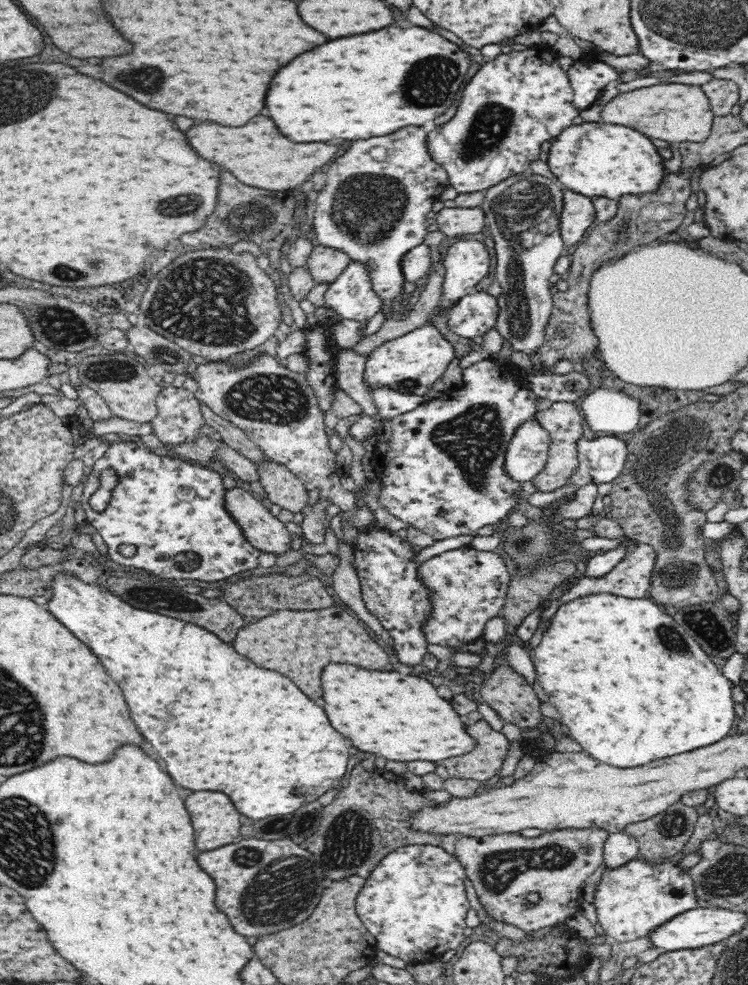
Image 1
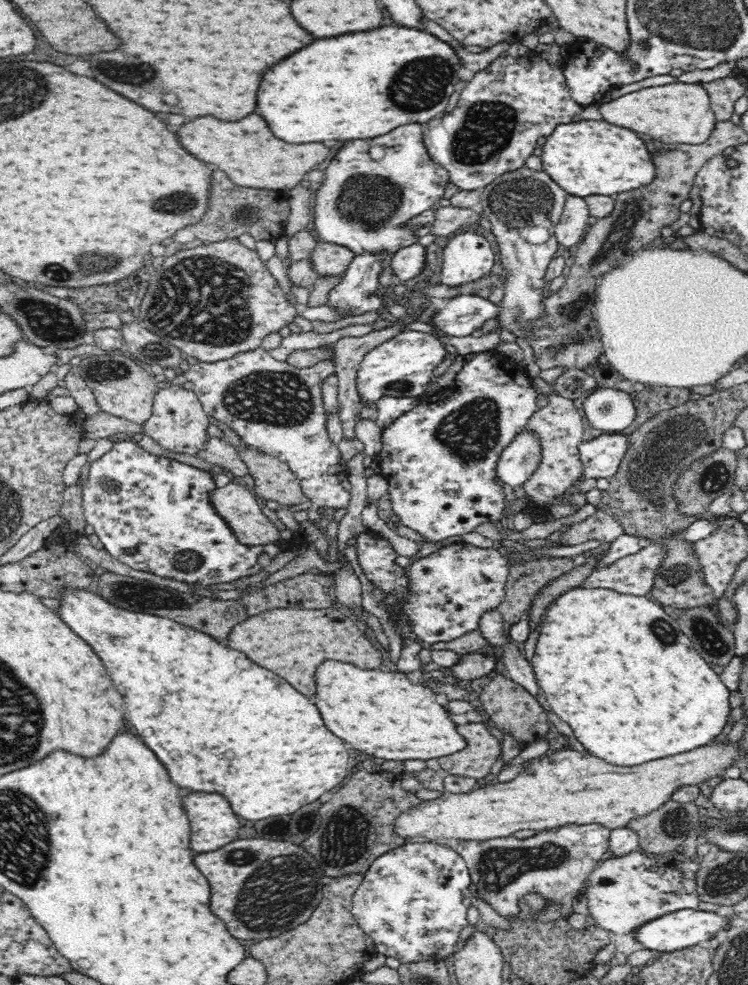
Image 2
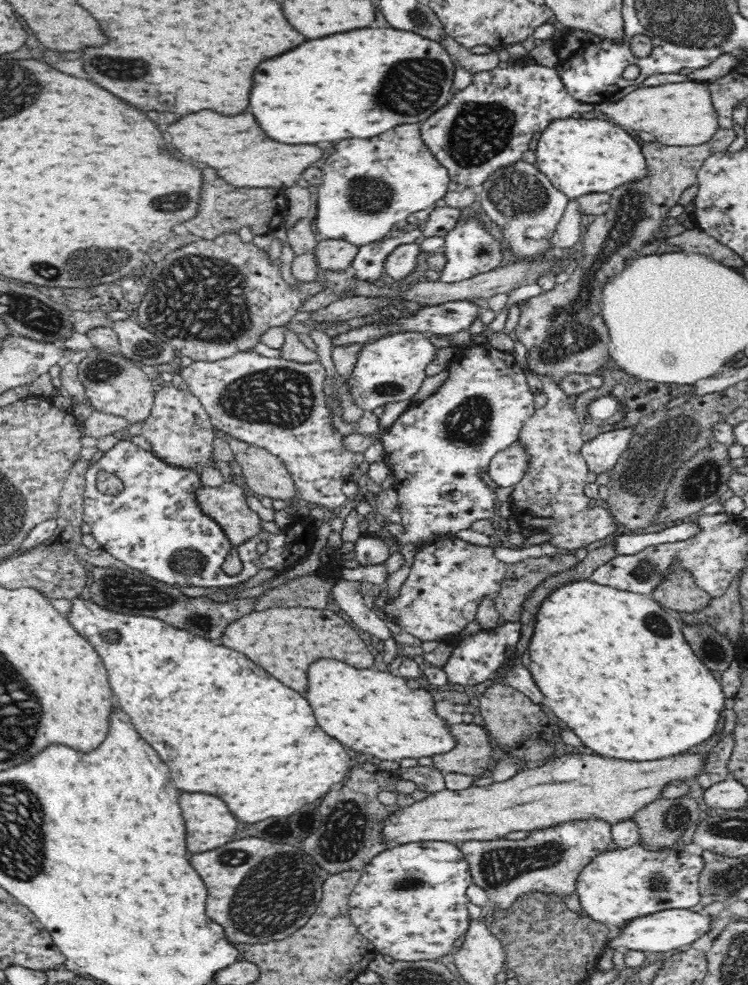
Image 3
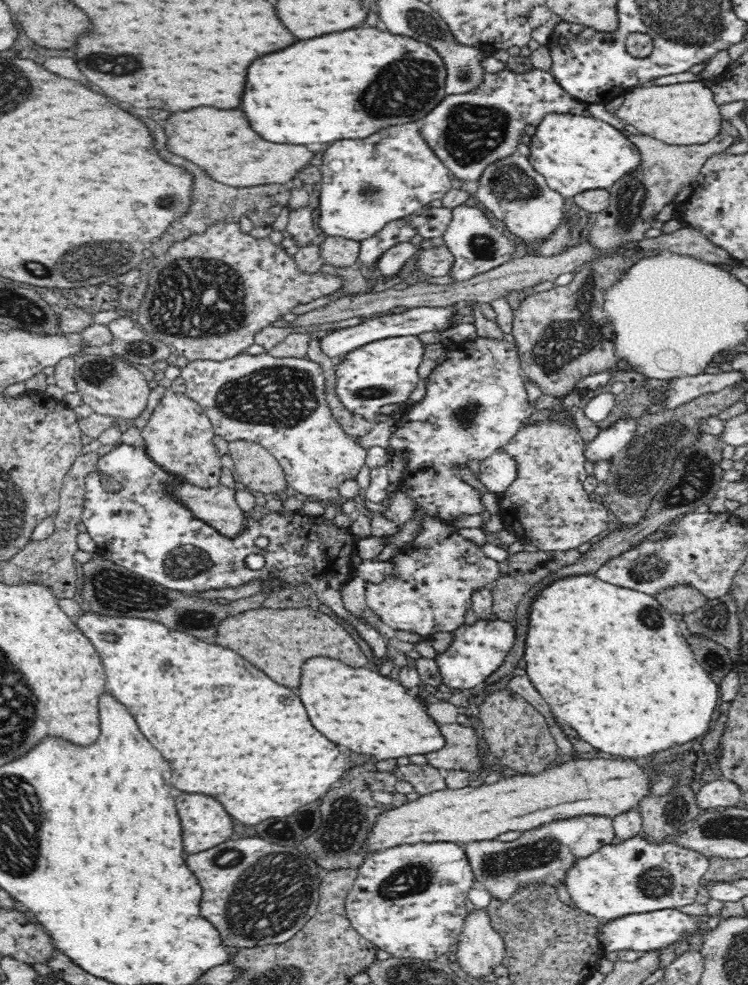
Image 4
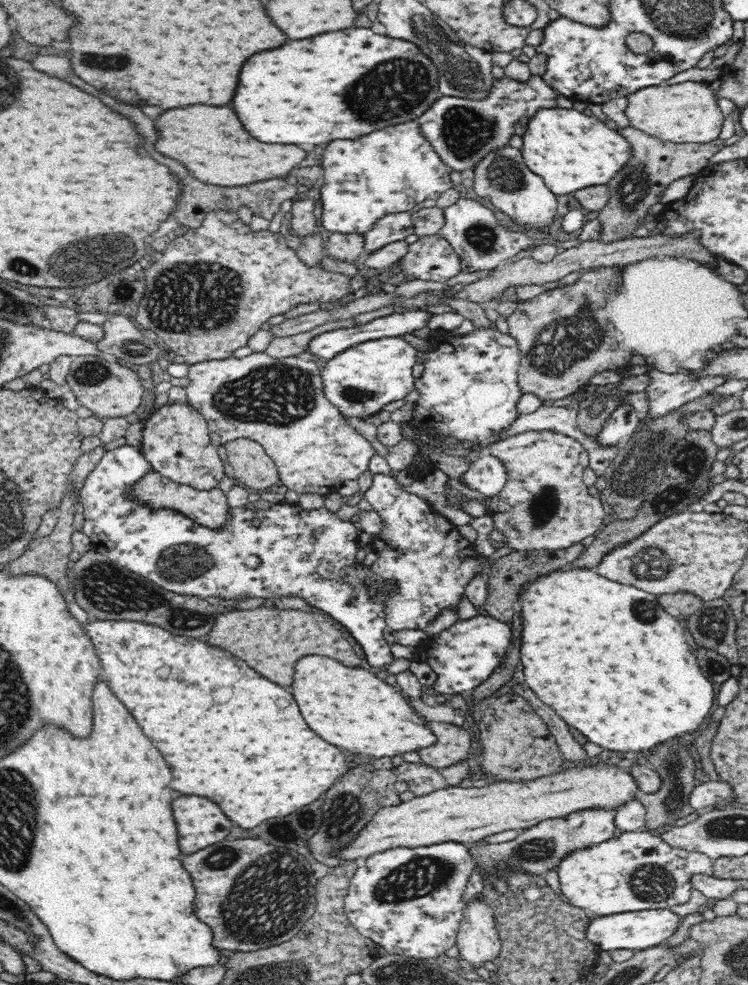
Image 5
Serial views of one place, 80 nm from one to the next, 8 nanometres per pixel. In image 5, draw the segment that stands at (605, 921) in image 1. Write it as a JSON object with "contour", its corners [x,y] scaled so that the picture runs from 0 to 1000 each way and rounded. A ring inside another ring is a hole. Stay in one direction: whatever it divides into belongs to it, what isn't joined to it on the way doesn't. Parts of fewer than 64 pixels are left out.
{"contour":[[[866,843],[853,844],[837,844],[830,845],[826,850],[816,850],[813,853],[802,854],[799,857],[793,857],[787,860],[770,862],[762,864],[755,870],[747,873],[743,881],[749,894],[749,902],[753,907],[753,912],[765,920],[773,921],[786,925],[791,930],[810,930],[817,928],[826,928],[830,926],[860,925],[860,924],[880,924],[894,923],[896,920],[904,920],[904,918],[914,918],[924,914],[924,906],[928,901],[922,897],[925,888],[929,887],[945,887],[952,886],[953,873],[947,871],[941,866],[922,865],[912,863],[909,861],[898,861],[890,855],[884,853],[874,845]]]}

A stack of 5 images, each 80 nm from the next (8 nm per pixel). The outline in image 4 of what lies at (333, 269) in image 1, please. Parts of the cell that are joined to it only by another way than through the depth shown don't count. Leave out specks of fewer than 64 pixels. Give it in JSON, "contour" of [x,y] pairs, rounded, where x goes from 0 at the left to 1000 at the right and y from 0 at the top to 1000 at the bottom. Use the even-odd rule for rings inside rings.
{"contour":[[[433,240],[425,245],[433,268],[452,272],[476,270],[481,258],[481,245],[460,241]]]}

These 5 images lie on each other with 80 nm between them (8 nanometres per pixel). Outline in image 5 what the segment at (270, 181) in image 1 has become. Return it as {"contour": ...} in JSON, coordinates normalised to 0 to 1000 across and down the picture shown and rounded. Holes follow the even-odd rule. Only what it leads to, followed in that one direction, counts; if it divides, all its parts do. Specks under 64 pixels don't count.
{"contour":[[[251,108],[222,112],[206,122],[211,142],[206,152],[238,162],[267,185],[291,189],[326,189],[364,181],[382,181],[398,164],[409,160],[409,154],[398,148],[350,146],[340,142],[313,118],[310,110],[289,108]]]}

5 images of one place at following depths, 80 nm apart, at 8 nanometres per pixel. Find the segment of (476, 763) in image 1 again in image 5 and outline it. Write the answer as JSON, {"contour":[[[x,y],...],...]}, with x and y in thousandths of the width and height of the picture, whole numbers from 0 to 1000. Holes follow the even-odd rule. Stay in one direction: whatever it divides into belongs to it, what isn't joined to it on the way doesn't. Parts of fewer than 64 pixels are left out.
{"contour":[[[572,732],[568,736],[580,744],[584,752],[580,757],[557,762],[566,776],[580,780],[596,780],[612,774],[624,774],[631,750],[622,737],[583,732]]]}

